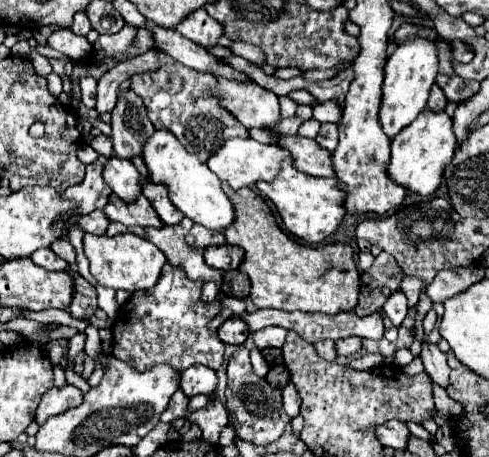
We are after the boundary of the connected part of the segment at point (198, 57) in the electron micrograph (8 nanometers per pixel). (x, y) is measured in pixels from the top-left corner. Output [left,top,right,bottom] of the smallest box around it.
[149,24,253,82]

